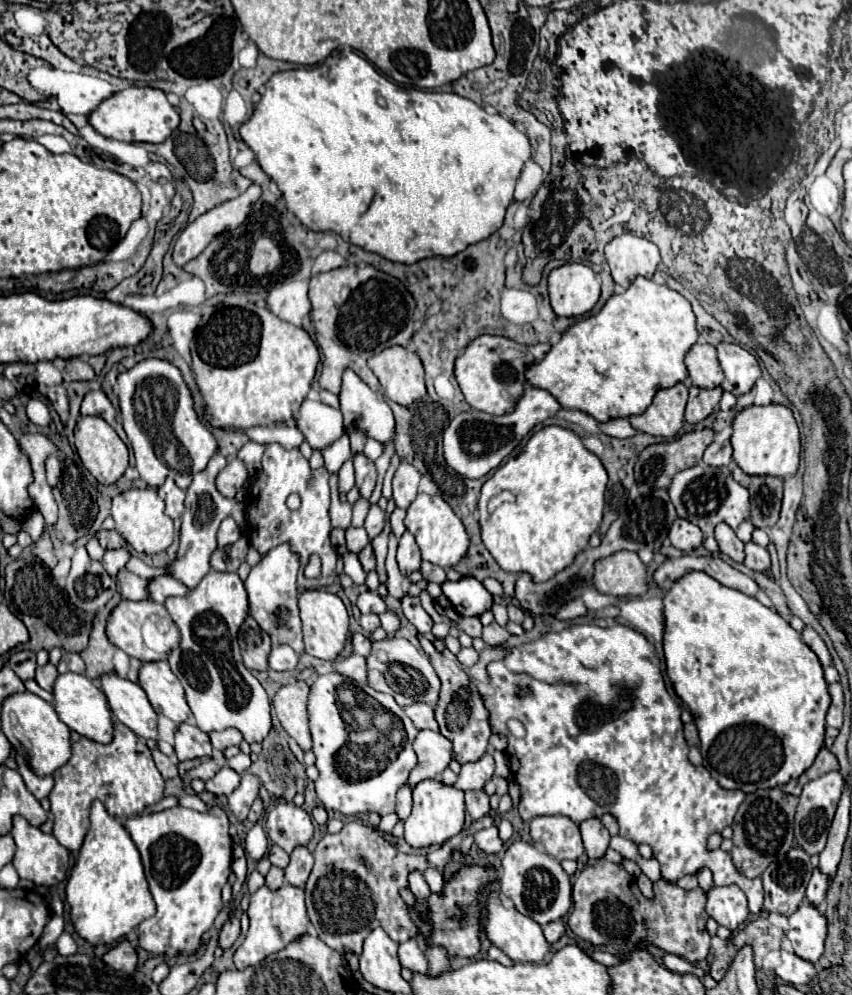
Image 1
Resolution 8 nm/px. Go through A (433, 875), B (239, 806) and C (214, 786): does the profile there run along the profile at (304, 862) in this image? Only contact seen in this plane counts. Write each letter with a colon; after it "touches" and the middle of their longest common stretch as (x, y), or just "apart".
A: apart
B: apart
C: apart

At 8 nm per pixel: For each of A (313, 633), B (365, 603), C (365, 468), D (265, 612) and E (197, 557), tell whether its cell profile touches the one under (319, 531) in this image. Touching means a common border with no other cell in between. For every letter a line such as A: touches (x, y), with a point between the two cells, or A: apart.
A: touches (311, 588)
B: apart
C: apart
D: touches (287, 546)
E: touches (245, 514)

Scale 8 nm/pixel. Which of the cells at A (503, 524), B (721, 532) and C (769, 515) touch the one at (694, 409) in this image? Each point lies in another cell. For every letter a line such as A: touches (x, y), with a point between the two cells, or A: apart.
A: apart
B: apart
C: apart

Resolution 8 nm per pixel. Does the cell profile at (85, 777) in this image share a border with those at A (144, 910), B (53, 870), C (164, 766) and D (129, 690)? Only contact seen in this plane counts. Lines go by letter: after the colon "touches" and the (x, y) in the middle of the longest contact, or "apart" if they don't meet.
A: touches (89, 820)
B: touches (62, 844)
C: touches (156, 766)
D: touches (129, 728)

